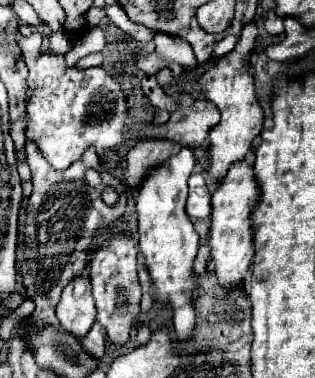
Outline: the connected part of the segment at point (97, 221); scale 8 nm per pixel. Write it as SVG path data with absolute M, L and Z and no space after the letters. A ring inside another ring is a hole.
M27 140L25 154L33 172L33 192L29 196L29 206L27 206L27 220L23 230L25 252L23 252L23 262L19 266L19 272L27 288L27 298L35 302L35 310L25 320L25 324L33 322L37 328L51 324L57 328L59 324L57 324L55 308L61 298L61 290L75 276L83 274L83 268L89 262L89 250L93 250L95 238L101 234L101 230L113 226L117 220L125 216L127 184L99 162L95 150L87 150L81 160L73 162L73 166L69 166L63 172L53 170L53 166L49 166L49 162L37 150L37 144L33 140ZM89 168L101 174L101 184L89 186L85 182L85 172ZM109 182L117 182L117 192L121 194L117 206L113 208L109 208L101 200L101 190Z

